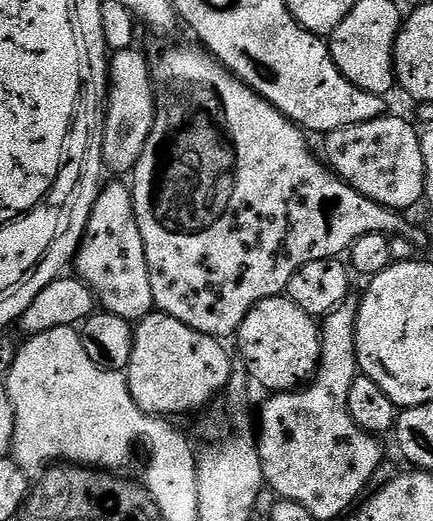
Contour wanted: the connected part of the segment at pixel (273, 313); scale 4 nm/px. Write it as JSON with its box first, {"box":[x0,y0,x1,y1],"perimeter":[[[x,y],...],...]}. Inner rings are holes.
{"box":[235,297,321,393],"perimeter":[[[288,297],[264,299],[256,303],[241,322],[235,342],[241,349],[239,356],[247,365],[249,378],[258,388],[266,387],[266,392],[269,393],[295,391],[306,386],[317,374],[317,367],[321,363],[321,333],[318,320],[303,309],[299,309],[299,305],[292,303]]]}

